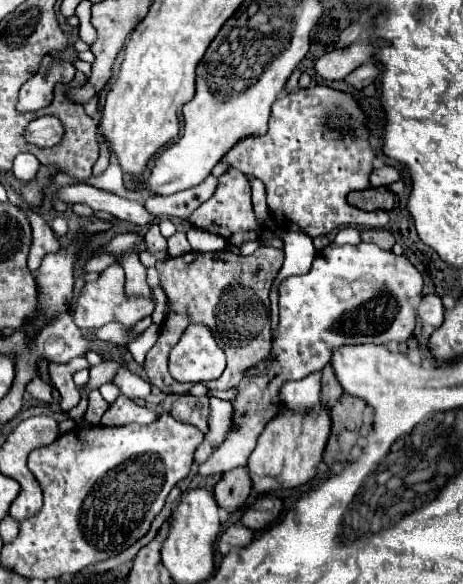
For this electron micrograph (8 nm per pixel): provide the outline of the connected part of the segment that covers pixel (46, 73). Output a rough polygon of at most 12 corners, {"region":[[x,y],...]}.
{"region":[[44,55],[20,89],[22,113],[44,109],[56,83],[70,83],[72,63]]}

